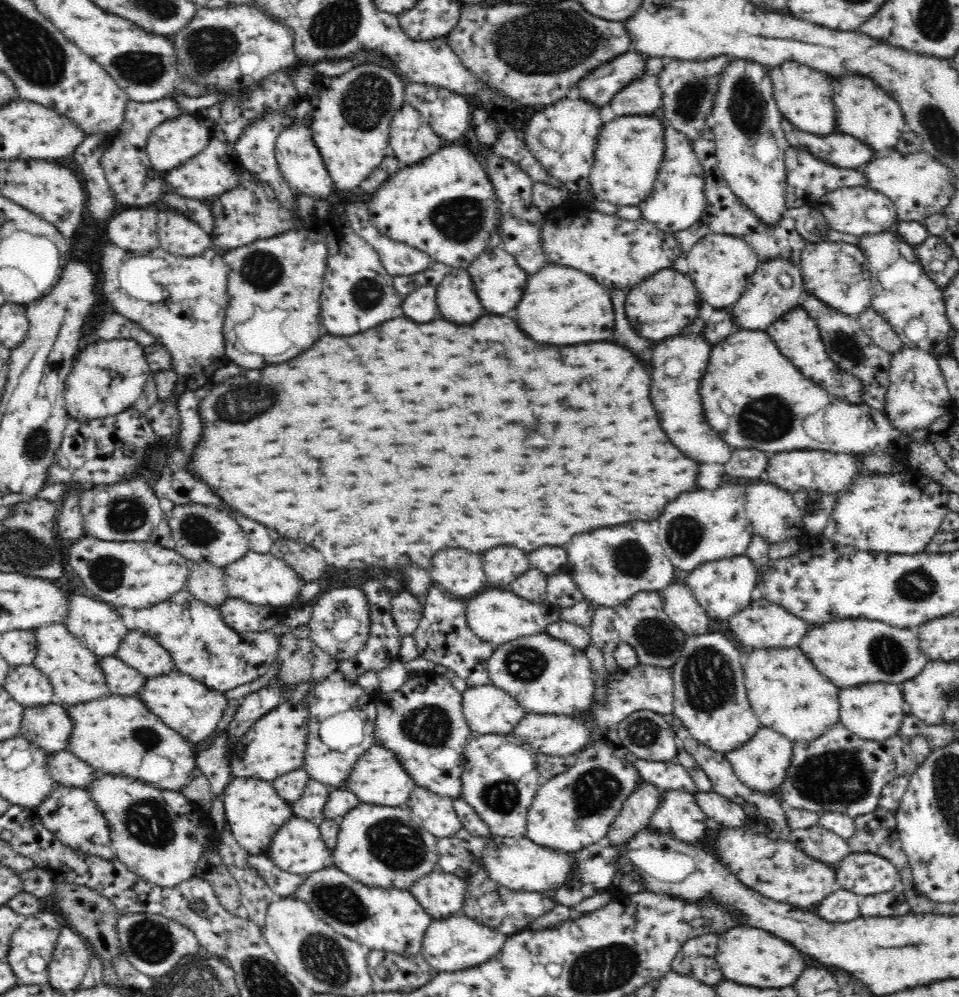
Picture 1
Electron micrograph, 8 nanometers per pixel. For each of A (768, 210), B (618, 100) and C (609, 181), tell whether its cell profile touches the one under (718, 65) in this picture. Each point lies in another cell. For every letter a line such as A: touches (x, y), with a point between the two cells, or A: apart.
A: touches (716, 90)
B: touches (660, 87)
C: touches (662, 118)

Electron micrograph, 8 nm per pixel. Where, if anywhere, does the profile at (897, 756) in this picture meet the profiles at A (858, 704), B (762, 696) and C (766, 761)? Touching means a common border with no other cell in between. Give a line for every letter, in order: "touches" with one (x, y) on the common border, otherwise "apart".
A: touches (862, 737)
B: touches (816, 737)
C: touches (787, 770)

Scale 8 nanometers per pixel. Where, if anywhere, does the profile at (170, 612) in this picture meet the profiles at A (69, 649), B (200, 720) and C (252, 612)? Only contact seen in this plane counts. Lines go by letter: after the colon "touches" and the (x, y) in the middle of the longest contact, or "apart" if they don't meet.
A: apart
B: touches (198, 681)
C: touches (233, 629)

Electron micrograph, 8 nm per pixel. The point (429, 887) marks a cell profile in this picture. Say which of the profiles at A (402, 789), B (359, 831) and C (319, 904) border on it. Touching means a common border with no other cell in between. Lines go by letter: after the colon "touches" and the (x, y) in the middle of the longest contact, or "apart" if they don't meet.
A: apart
B: touches (421, 877)
C: touches (420, 904)

